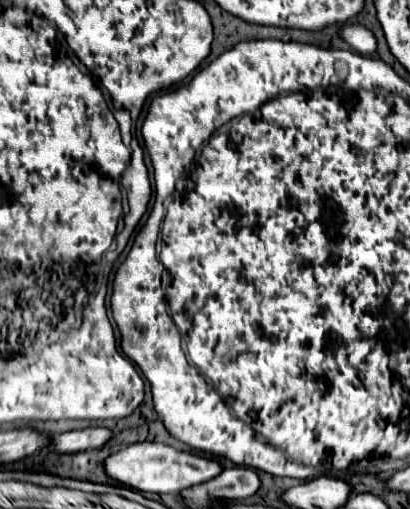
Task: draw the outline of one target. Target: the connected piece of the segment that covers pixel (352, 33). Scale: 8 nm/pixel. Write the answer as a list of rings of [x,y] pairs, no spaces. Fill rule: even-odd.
[[[355,23],[355,25],[347,25],[341,29],[341,37],[345,37],[345,41],[359,53],[363,55],[369,55],[375,51],[377,43],[375,43],[375,37],[369,29],[365,29],[363,25]]]

